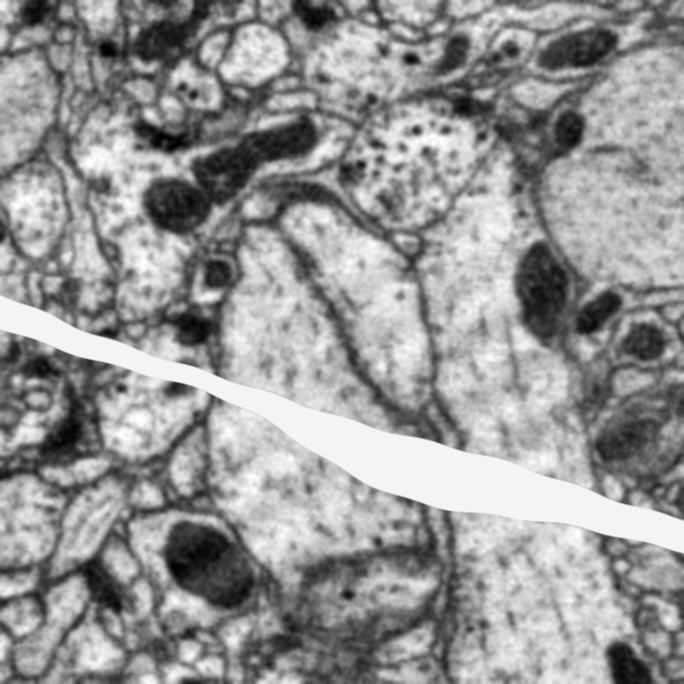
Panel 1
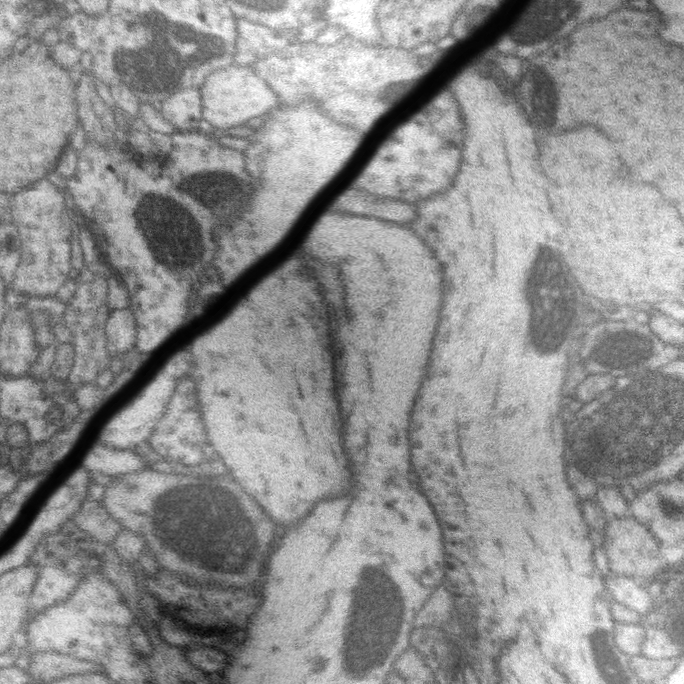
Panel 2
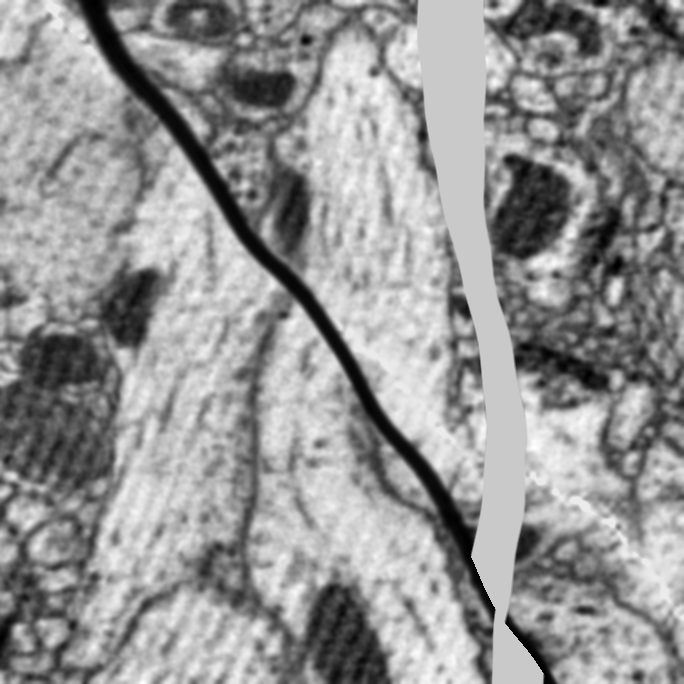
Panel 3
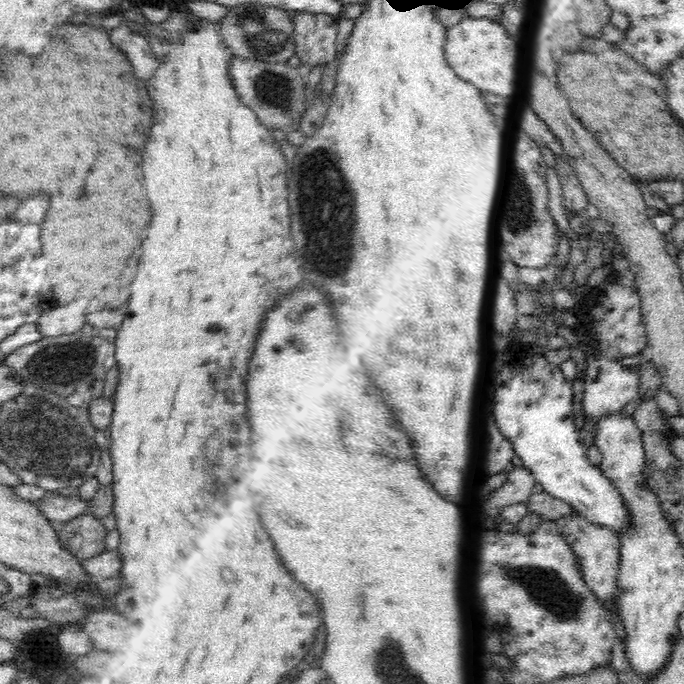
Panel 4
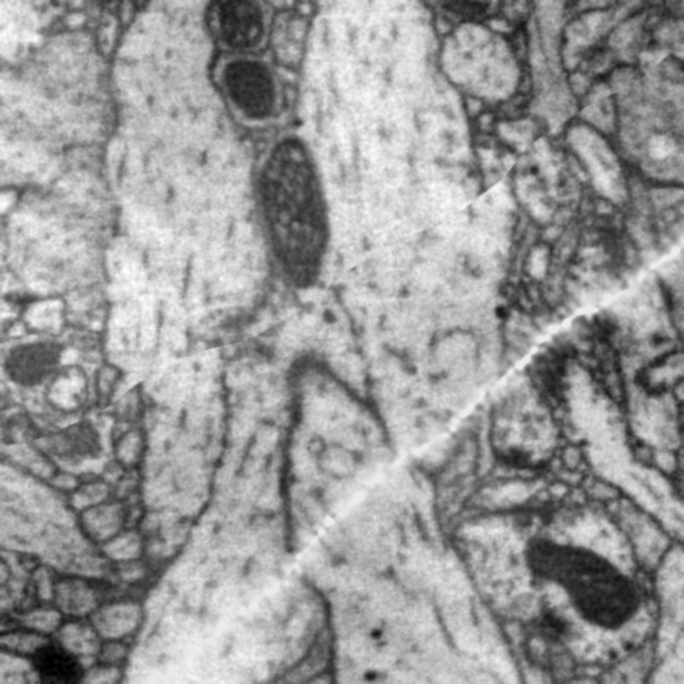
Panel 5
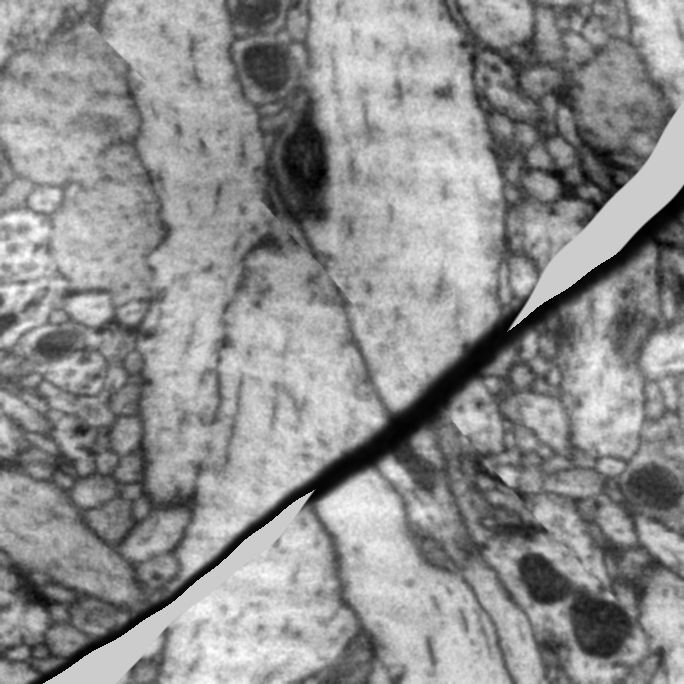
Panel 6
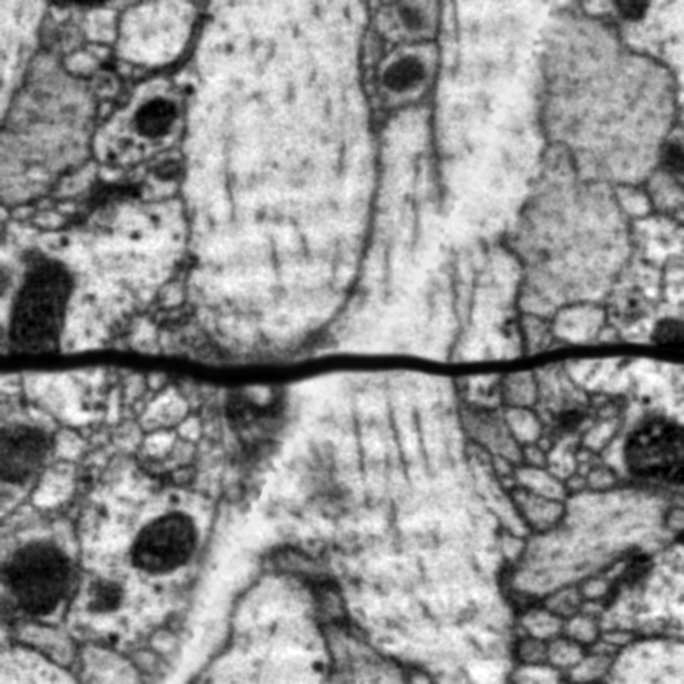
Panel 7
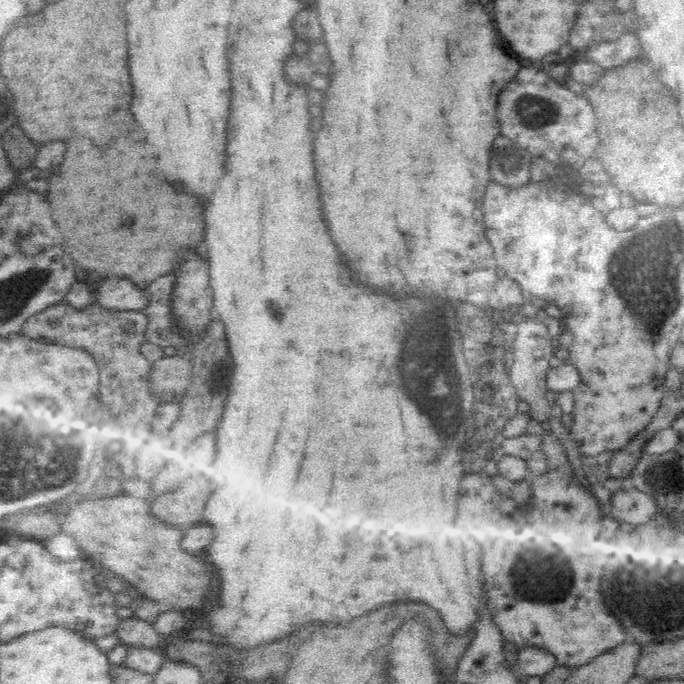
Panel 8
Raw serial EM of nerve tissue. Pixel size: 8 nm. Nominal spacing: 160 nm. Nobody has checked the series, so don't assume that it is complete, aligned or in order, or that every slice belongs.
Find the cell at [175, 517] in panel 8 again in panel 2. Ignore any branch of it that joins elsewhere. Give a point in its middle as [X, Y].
[626, 547]

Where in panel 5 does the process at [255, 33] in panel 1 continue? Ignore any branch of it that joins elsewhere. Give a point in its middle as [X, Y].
[487, 64]

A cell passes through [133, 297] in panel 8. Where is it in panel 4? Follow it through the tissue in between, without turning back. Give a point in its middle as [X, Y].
[68, 319]

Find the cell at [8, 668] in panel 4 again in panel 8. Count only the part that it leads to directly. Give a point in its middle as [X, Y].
[54, 668]

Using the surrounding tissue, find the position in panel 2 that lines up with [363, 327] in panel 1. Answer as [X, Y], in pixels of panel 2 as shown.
[359, 320]

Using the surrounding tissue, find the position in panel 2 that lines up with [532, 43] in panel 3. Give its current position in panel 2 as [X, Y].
[167, 63]

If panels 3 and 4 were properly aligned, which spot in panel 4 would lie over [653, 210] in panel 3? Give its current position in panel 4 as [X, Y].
[632, 207]

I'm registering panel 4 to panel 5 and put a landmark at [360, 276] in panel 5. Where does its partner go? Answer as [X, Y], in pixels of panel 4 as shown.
[361, 280]

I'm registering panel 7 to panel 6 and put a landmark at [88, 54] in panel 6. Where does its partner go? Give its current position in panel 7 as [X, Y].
[583, 60]

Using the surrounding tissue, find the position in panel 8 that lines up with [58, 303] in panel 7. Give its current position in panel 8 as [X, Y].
[622, 299]

